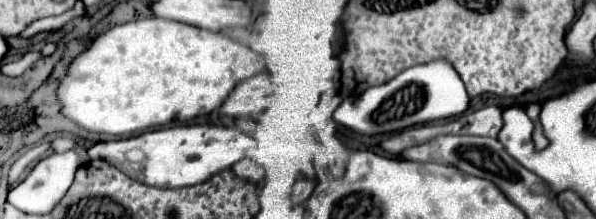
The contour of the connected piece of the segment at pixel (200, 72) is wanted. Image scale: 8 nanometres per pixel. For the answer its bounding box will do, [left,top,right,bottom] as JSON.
[57,20,261,136]

